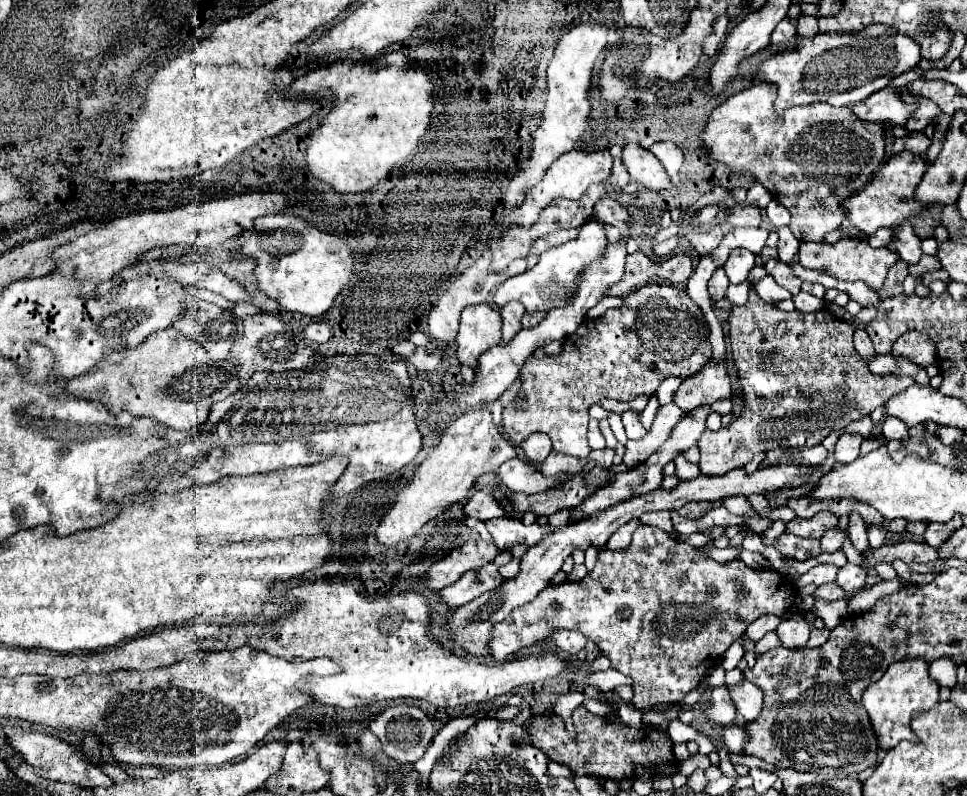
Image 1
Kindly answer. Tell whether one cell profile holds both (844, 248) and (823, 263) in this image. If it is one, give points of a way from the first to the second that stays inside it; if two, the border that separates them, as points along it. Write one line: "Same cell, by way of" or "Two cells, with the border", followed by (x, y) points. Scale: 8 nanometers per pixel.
Same cell, by way of (833, 257)

